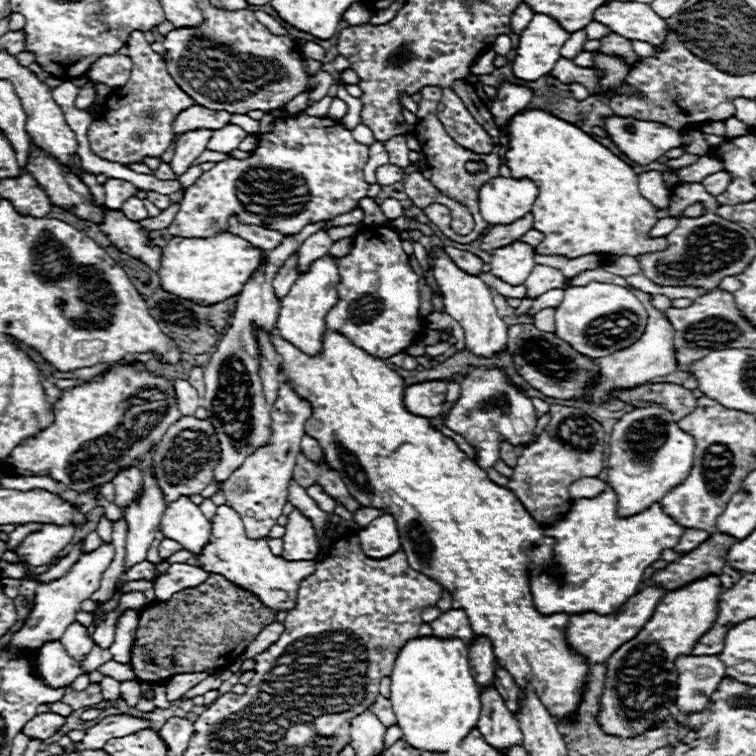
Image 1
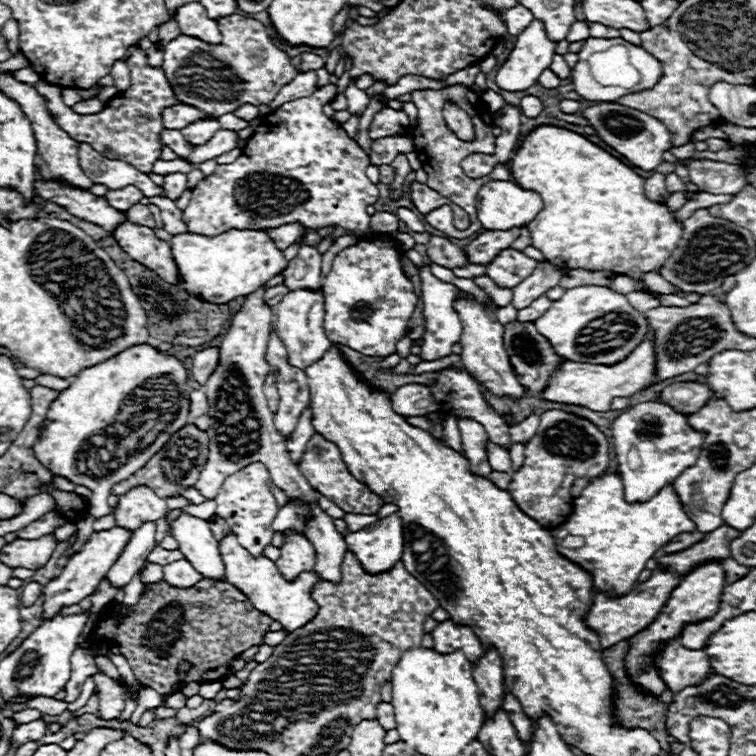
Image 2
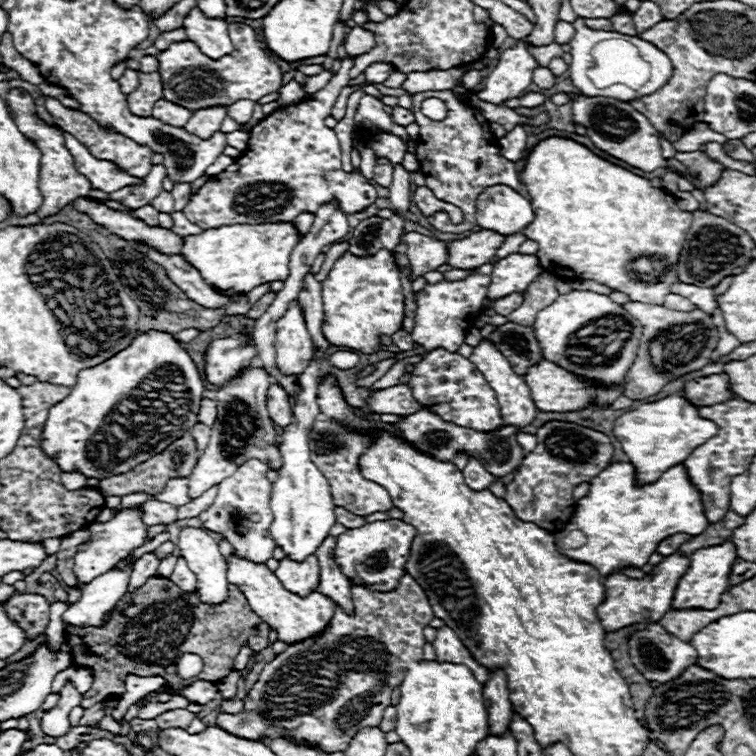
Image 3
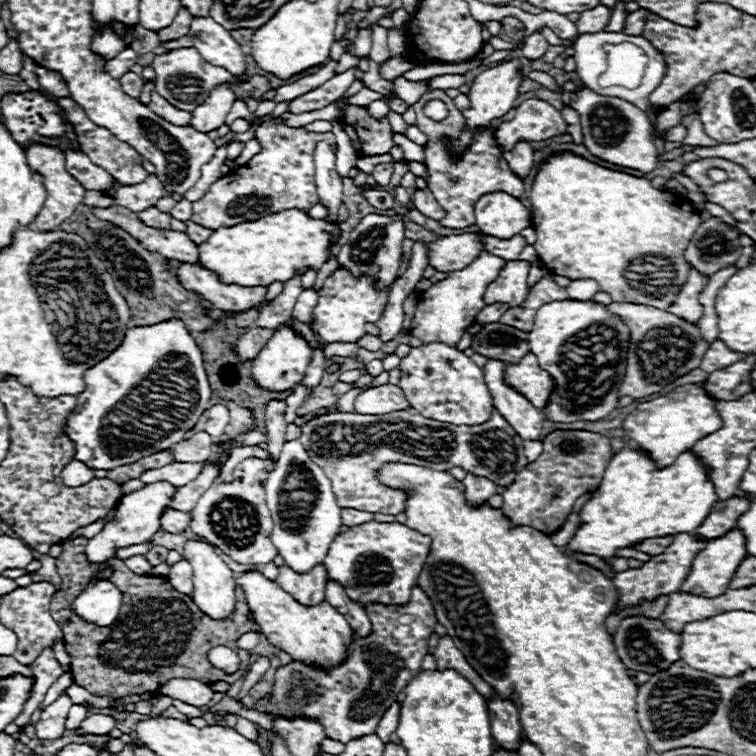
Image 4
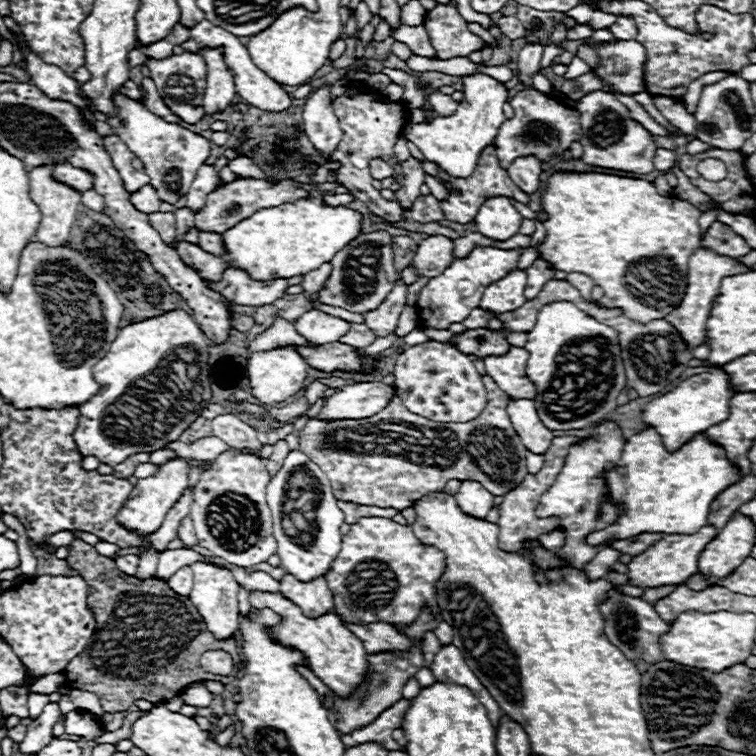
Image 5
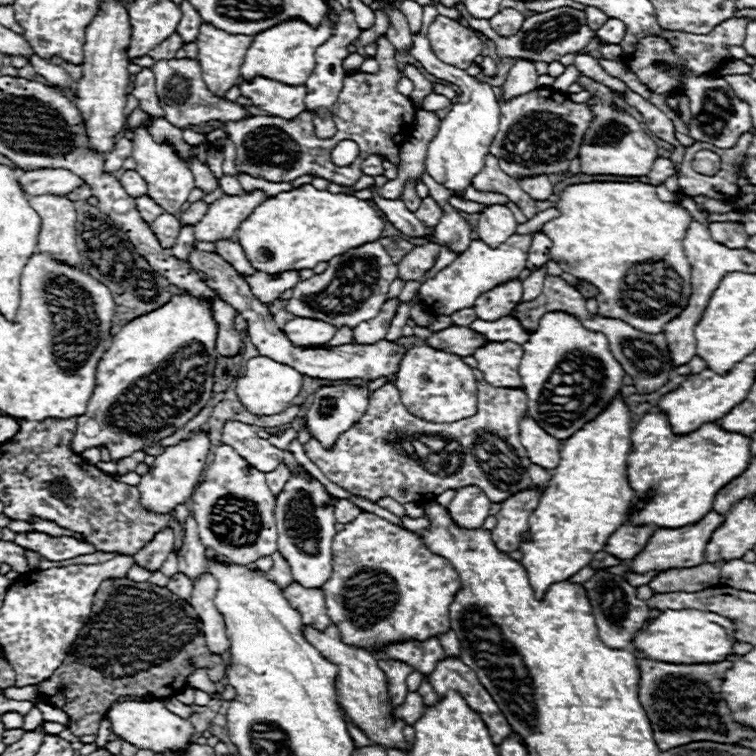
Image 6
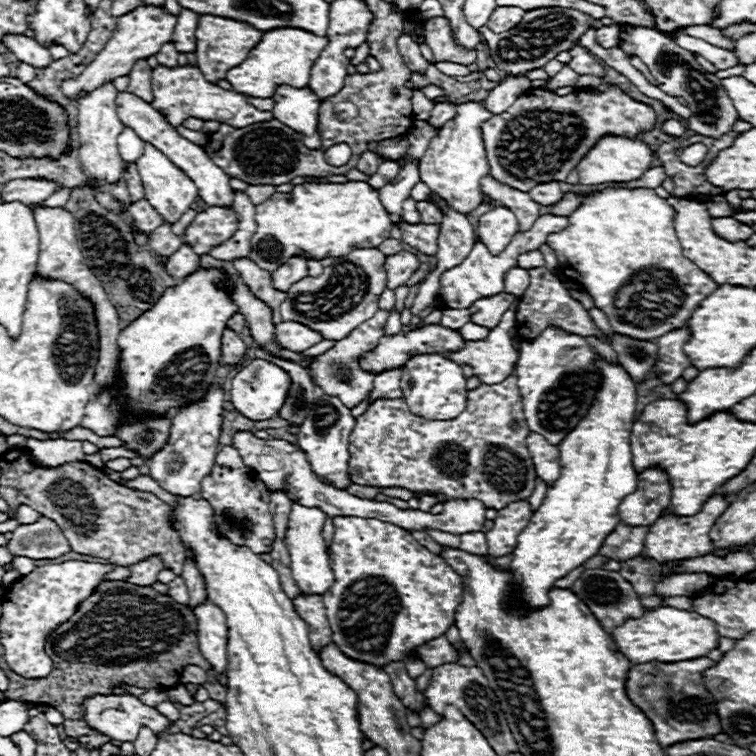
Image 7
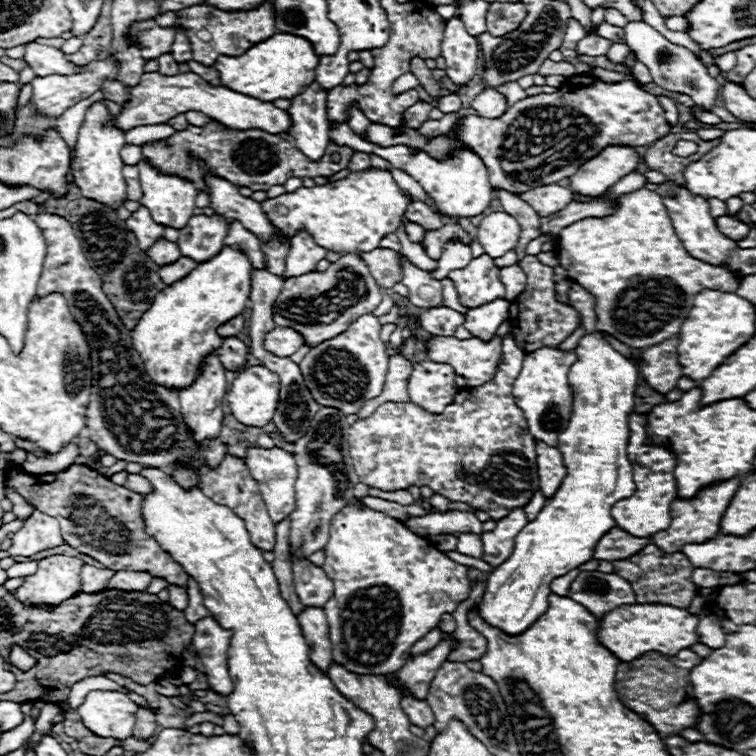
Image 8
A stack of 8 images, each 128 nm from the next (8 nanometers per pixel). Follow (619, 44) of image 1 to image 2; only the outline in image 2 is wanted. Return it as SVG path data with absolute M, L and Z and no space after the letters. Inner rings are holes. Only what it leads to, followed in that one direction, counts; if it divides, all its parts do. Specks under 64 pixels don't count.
M588 22L588 28L590 28L590 36L594 38L619 38L620 32L618 29L605 26L597 22Z

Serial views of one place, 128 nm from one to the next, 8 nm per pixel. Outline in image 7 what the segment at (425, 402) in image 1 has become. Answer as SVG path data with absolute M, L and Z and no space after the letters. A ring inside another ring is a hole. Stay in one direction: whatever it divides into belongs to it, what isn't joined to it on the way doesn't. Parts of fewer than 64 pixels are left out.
M320 394L320 398L314 402L306 422L300 426L298 432L298 448L306 454L310 470L314 470L314 474L318 474L318 478L324 484L334 486L338 490L346 490L352 484L352 478L348 474L348 458L350 458L348 444L352 428L354 428L354 418L350 410L342 406L338 398Z

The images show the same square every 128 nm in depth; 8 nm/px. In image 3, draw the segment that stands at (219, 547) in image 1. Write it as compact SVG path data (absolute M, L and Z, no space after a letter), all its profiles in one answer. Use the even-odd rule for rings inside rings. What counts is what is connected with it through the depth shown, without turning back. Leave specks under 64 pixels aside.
M144 554L142 558L138 558L132 566L132 574L130 574L130 586L128 590L134 590L138 586L142 586L142 582L146 582L146 578L156 574L160 560L154 554ZM232 556L228 560L228 582L242 590L250 604L250 610L254 610L254 614L258 614L272 630L276 630L278 640L288 646L322 634L334 616L334 602L330 598L322 596L320 592L314 592L306 598L288 592L282 582L274 576L274 572L266 568L266 564L254 564L246 562L244 558Z

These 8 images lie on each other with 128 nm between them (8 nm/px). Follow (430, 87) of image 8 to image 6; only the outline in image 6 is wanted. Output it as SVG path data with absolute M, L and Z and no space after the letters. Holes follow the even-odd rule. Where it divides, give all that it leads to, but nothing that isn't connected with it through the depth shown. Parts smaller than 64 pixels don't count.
M388 10L388 16L390 16L390 26L388 26L386 36L390 38L390 42L394 44L396 50L410 52L412 34L410 34L410 28L408 28L408 22L406 22L404 14L400 10Z

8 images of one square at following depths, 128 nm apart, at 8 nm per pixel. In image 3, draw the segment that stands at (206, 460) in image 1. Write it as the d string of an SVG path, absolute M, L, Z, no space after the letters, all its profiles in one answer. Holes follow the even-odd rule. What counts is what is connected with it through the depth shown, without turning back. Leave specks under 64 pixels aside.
M186 434L178 442L172 442L162 454L152 456L150 460L138 464L134 470L130 470L126 474L118 474L118 476L110 476L110 478L100 480L96 488L102 490L106 496L126 496L130 492L138 492L138 490L150 492L150 494L158 494L164 488L168 478L172 478L172 476L190 476L190 472L194 470L198 458L200 458L200 452L196 450L194 438L190 434Z

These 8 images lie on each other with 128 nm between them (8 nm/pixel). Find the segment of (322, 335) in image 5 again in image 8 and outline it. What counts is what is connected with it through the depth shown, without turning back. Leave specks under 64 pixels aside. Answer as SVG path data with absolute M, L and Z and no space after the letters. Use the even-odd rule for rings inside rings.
M276 326L264 336L264 348L270 354L278 354L278 356L284 356L284 358L294 354L300 346L304 346L304 340L302 340L300 334L296 334L296 330Z

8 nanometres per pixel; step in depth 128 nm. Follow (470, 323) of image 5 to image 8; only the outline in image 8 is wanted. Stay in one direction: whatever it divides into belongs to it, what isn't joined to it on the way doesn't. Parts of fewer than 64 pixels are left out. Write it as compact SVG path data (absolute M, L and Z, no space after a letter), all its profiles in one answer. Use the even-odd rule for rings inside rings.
M440 306L440 308L424 310L420 316L420 322L422 322L422 328L430 334L454 334L454 330L464 324L464 314L452 308Z

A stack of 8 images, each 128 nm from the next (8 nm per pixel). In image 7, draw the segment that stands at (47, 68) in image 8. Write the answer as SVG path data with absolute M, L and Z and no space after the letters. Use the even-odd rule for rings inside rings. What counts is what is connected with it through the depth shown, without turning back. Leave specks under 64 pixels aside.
M8 34L4 38L4 44L10 48L10 52L24 64L30 64L38 70L44 70L46 66L50 66L54 62L54 58L50 56L50 50L40 46L34 38L28 36L14 36Z

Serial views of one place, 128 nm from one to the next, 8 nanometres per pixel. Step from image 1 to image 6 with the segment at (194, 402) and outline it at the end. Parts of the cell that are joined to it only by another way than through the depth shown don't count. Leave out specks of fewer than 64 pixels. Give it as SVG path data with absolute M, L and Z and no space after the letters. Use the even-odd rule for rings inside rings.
M226 422L222 430L222 442L232 446L250 466L260 472L276 470L280 464L286 464L292 474L302 472L302 464L296 462L294 454L286 448L276 448L268 440L256 436L256 428L242 422Z

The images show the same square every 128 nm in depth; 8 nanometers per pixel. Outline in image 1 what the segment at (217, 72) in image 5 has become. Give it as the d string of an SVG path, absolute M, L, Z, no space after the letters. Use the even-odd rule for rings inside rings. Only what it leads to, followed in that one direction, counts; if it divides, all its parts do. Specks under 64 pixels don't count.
M200 128L200 130L188 130L178 136L178 142L174 144L176 154L174 154L174 160L170 162L176 174L184 174L186 168L194 162L194 158L198 158L206 150L210 134L212 130Z

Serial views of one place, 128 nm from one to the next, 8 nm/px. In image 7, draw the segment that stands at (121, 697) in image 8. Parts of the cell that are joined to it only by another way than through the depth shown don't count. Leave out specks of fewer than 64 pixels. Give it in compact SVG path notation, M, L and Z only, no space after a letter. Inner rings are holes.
M114 694L90 696L82 702L82 714L84 714L84 720L90 728L98 730L100 734L104 734L112 740L120 740L120 742L134 742L140 726L150 726L156 734L164 732L170 726L168 718L164 718L158 710L142 704L136 696L130 696L130 694L124 694L124 696L114 696Z

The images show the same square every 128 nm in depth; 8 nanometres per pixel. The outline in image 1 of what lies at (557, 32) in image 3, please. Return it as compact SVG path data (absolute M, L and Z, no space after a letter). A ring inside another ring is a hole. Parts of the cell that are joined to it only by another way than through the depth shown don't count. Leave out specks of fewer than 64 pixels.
M590 22L584 30L586 30L586 38L588 38L588 40L600 40L604 34L608 34L606 26L602 26L602 24L598 24L598 22Z

